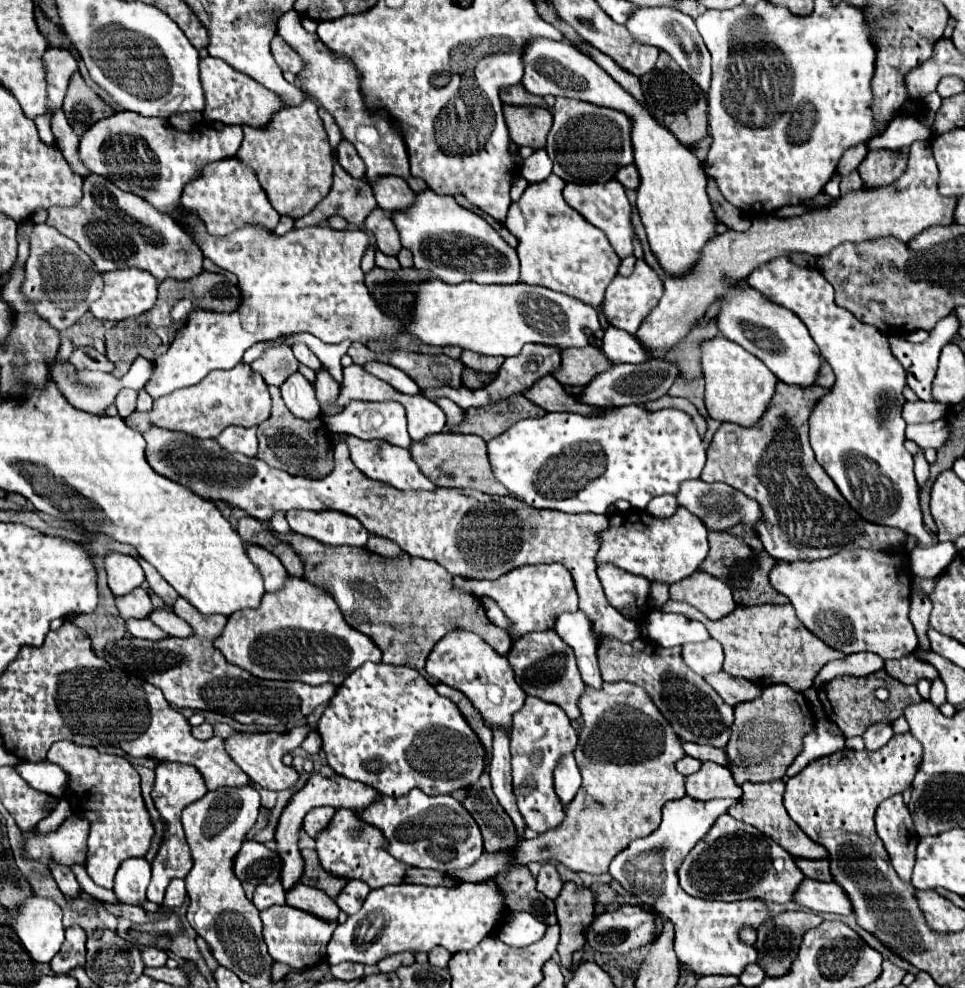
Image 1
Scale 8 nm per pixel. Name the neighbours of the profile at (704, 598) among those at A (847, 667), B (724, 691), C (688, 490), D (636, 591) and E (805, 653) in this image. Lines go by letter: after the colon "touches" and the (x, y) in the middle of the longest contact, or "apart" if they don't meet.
A: apart
B: apart
C: apart
D: apart
E: touches (701, 611)

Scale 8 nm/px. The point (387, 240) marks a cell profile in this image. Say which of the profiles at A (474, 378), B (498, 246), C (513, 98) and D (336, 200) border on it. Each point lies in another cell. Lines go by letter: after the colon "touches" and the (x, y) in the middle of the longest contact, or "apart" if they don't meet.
A: apart
B: touches (396, 229)
C: apart
D: touches (368, 216)

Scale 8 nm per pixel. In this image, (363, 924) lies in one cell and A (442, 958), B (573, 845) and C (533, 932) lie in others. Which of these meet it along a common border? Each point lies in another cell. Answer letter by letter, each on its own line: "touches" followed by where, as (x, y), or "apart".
A: touches (442, 947)
B: touches (477, 882)
C: touches (498, 925)

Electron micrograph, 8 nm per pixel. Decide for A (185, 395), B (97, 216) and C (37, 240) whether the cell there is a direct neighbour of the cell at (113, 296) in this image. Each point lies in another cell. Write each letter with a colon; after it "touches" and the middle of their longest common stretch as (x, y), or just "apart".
A: apart
B: touches (135, 268)
C: touches (101, 291)

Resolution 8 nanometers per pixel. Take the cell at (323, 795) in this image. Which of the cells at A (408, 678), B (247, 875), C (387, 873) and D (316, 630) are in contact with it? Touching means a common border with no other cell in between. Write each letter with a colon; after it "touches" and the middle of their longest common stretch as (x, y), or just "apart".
A: touches (359, 781)
B: touches (281, 862)
C: touches (347, 807)
D: apart

